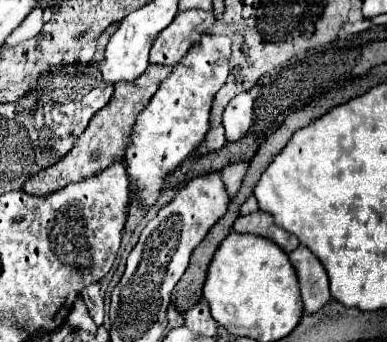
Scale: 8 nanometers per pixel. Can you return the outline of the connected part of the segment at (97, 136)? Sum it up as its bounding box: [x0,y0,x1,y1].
[23,65,173,195]

